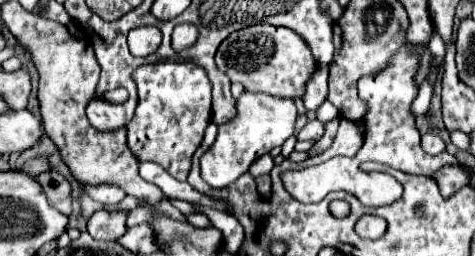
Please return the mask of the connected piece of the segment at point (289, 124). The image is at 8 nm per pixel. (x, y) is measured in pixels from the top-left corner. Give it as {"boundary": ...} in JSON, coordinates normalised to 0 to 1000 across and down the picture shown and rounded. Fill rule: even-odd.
{"boundary":[[[516,355],[499,387],[499,449],[461,496],[453,559],[423,605],[423,691],[432,715],[440,715],[448,738],[478,730],[491,715],[503,684],[512,684],[524,645],[566,598],[575,574],[592,574],[604,535],[617,527],[621,504],[621,457],[625,426],[617,387],[579,379],[566,363],[524,363]]]}

